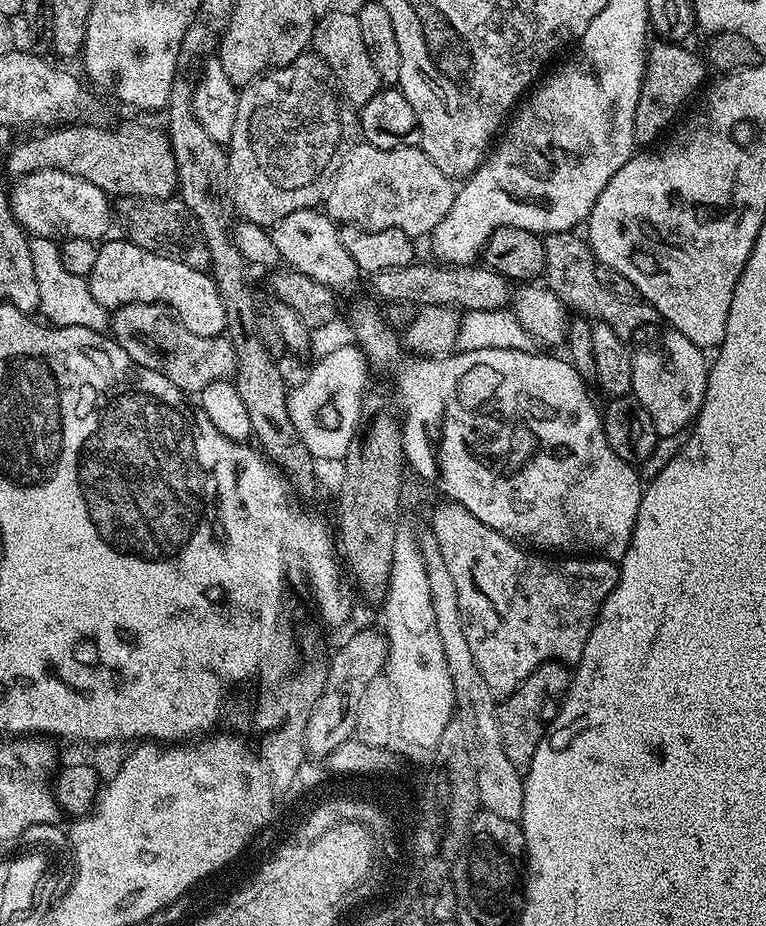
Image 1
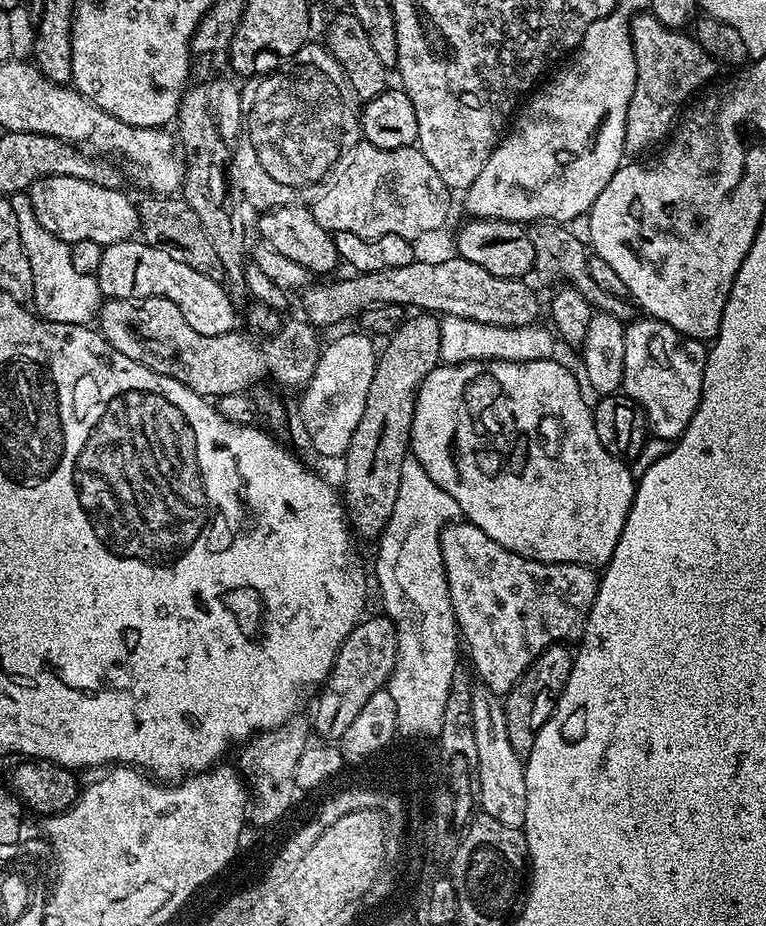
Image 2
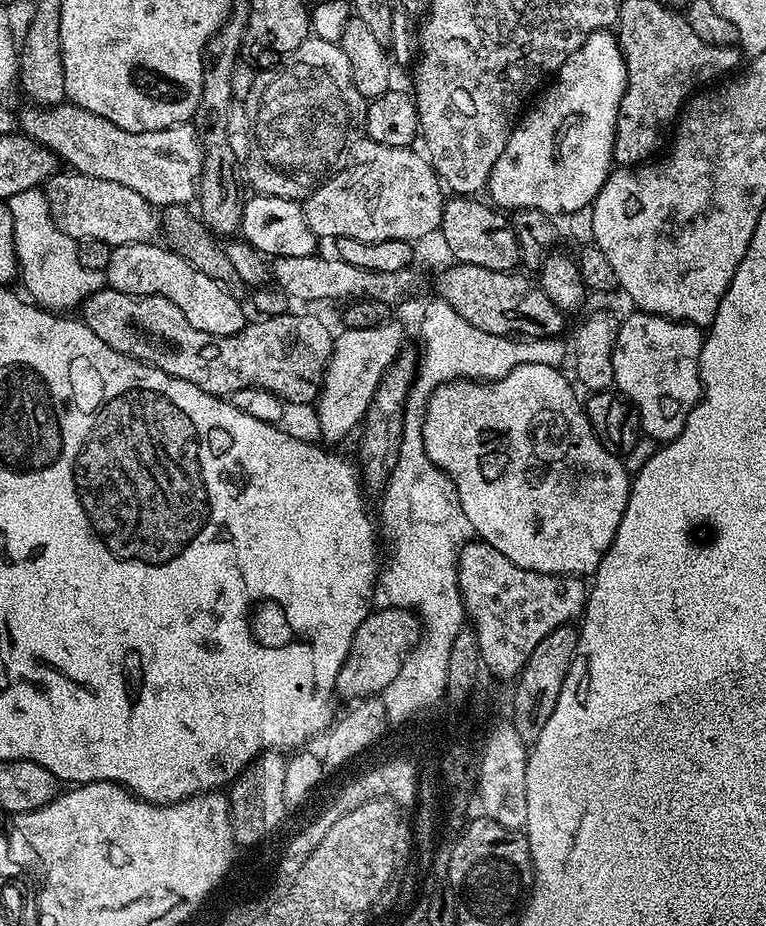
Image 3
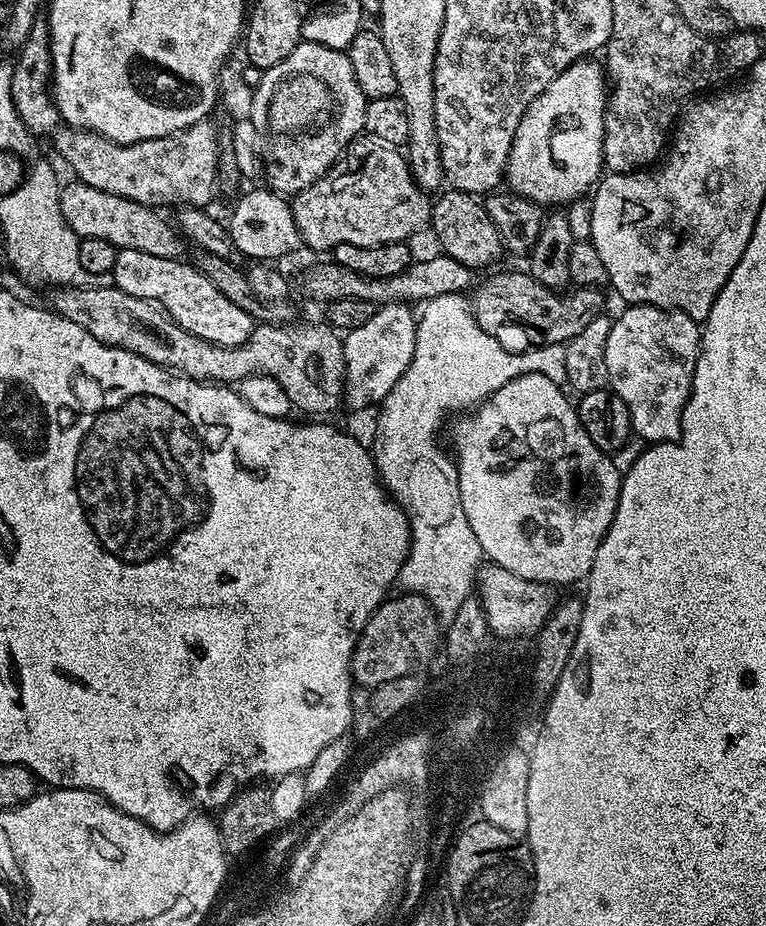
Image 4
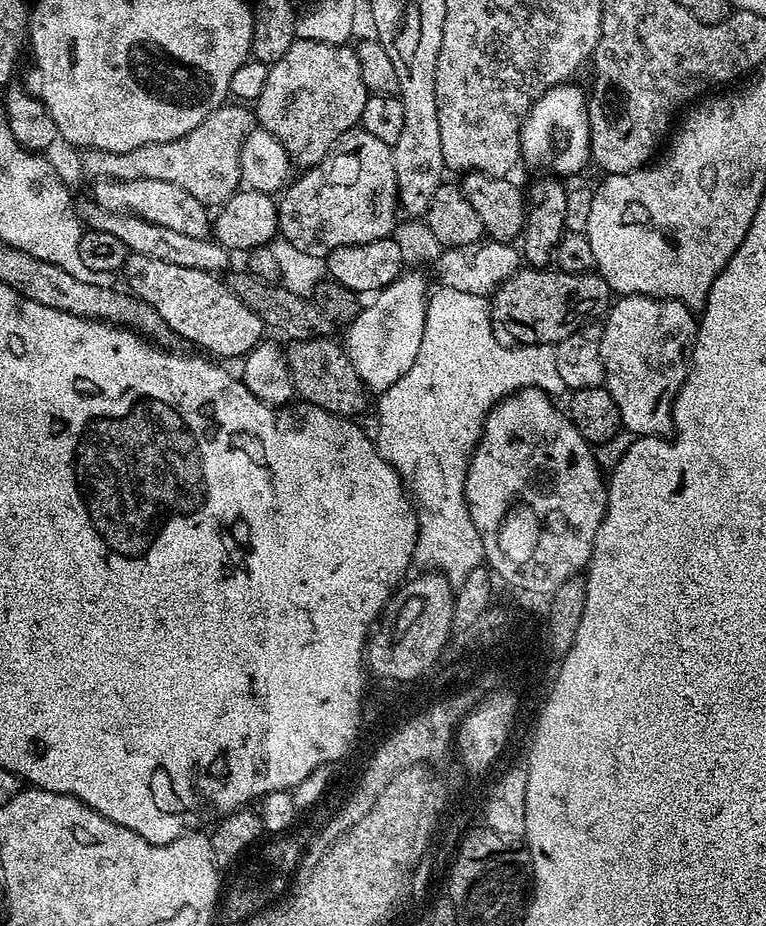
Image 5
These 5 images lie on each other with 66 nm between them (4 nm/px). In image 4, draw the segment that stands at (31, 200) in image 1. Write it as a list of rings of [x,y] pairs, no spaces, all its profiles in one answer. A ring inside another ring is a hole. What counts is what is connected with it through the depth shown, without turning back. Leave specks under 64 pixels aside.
[[[71,182],[72,184],[65,183],[60,190],[60,209],[62,210],[62,218],[66,218],[66,222],[70,226],[70,230],[74,230],[77,236],[81,238],[106,238],[106,242],[110,242],[114,245],[118,250],[122,248],[129,248],[130,250],[142,250],[146,254],[154,254],[158,258],[170,258],[171,260],[179,260],[185,254],[184,246],[186,246],[186,240],[183,235],[171,223],[167,224],[166,221],[163,220],[162,217],[159,216],[159,211],[153,210],[147,204],[139,204],[138,202],[134,202],[133,200],[126,199],[125,196],[115,196],[114,194],[107,192],[106,190],[100,190],[95,188],[94,186],[90,186],[89,184],[82,184],[79,182]]]

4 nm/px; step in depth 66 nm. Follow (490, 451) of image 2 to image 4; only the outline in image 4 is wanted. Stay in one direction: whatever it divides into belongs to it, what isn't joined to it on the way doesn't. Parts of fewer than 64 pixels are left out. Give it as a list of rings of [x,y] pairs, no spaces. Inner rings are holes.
[[[527,372],[525,376],[519,376],[506,382],[506,386],[502,386],[494,395],[483,400],[481,404],[475,405],[467,414],[456,418],[461,418],[461,420],[453,419],[451,421],[453,424],[450,448],[454,453],[458,470],[462,510],[466,510],[466,522],[470,522],[470,530],[474,530],[474,538],[478,538],[481,553],[488,554],[492,548],[492,456],[501,456],[502,459],[509,460],[512,465],[508,469],[500,468],[496,472],[496,556],[494,556],[494,562],[498,566],[502,566],[502,570],[510,570],[510,574],[514,574],[518,578],[526,578],[549,586],[572,584],[575,580],[583,581],[592,571],[594,554],[598,554],[598,546],[602,542],[606,530],[610,530],[612,519],[616,513],[622,479],[622,474],[615,468],[613,457],[609,453],[603,452],[598,446],[594,446],[594,442],[590,442],[590,434],[586,434],[586,430],[582,426],[580,416],[576,412],[576,404],[573,401],[568,401],[564,397],[563,391],[565,392],[565,389],[561,385],[555,384],[553,380],[546,378],[540,372]],[[515,488],[520,491],[520,497],[516,500],[517,508],[512,505],[511,496],[511,492]]]

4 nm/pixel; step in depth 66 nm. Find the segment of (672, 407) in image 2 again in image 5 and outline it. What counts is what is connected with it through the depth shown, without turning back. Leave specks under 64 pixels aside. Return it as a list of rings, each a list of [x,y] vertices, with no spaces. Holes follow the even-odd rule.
[[[620,296],[608,308],[602,327],[603,387],[618,406],[621,425],[637,437],[671,437],[672,407],[688,376],[696,342],[698,320],[693,309],[677,300]]]

